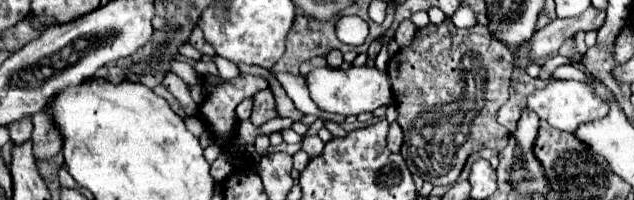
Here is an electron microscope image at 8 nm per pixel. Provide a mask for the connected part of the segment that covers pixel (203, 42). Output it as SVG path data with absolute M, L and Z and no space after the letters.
M196 28L194 32L192 32L192 36L190 36L190 44L194 46L194 48L198 48L198 50L202 50L204 54L208 54L208 56L214 56L216 52L214 52L214 48L212 48L212 44L204 38L204 34L202 34L202 30L200 28Z

